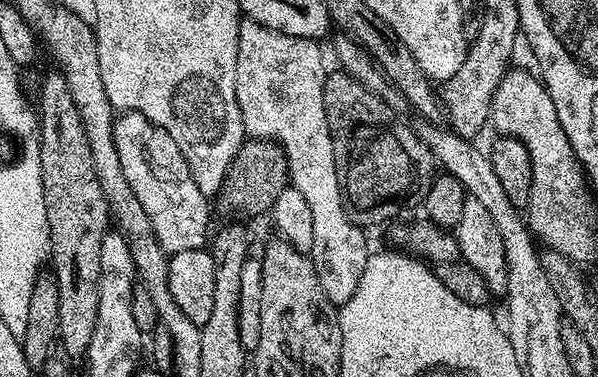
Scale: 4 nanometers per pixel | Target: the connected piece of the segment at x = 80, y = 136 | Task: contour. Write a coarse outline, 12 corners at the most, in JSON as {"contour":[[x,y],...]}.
{"contour":[[63,69],[38,137],[63,353],[98,320],[110,215]]}

